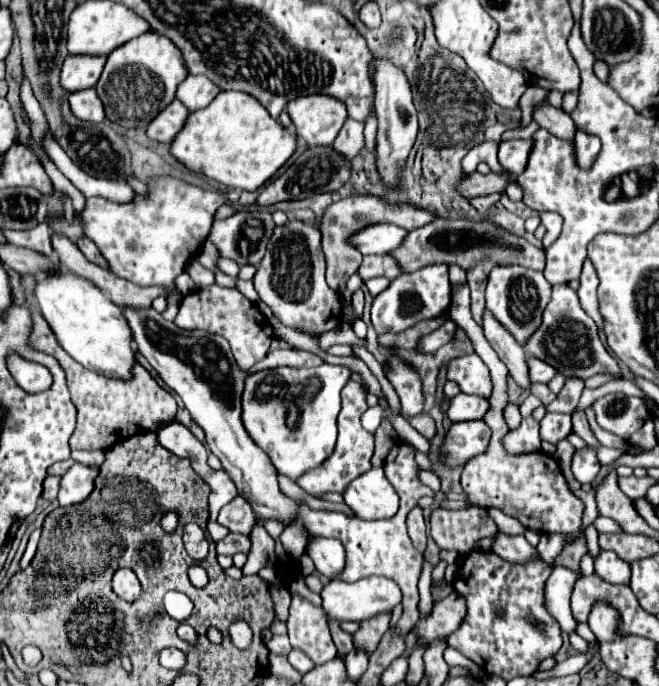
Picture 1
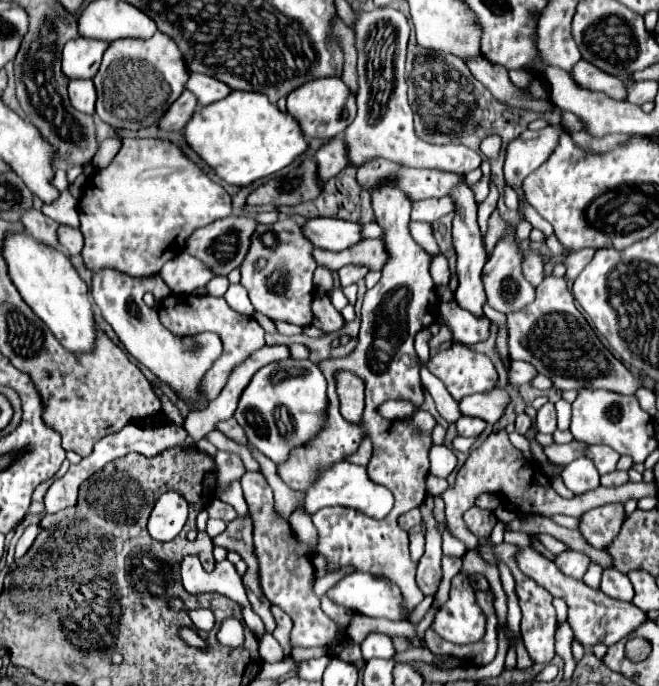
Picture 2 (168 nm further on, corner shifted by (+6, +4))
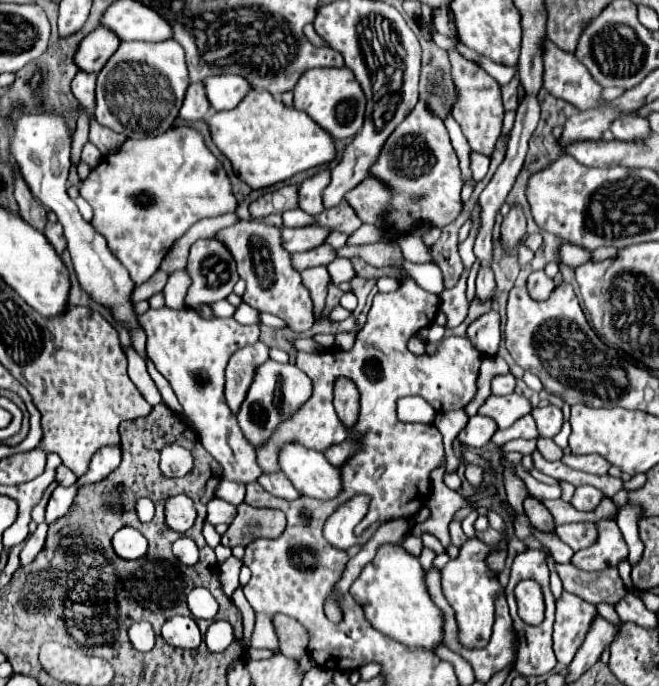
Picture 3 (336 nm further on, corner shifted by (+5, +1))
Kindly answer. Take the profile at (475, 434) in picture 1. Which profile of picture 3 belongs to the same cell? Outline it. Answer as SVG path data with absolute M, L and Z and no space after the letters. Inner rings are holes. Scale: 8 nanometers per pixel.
M474 415L474 417L470 417L466 429L460 431L458 441L464 443L466 447L480 449L492 439L492 435L496 431L498 431L498 425L494 425L494 419L484 417L484 415Z

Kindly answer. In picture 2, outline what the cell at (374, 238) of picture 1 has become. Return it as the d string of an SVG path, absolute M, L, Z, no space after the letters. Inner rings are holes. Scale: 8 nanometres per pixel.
M313 218L305 226L305 236L315 248L341 252L363 240L359 222L341 222L339 218Z

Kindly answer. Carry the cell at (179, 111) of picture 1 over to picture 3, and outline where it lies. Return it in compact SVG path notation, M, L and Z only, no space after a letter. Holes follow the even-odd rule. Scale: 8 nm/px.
M202 81L190 83L184 105L180 109L180 117L184 121L196 121L196 119L204 119L206 113L208 113L208 97L204 91L204 83Z

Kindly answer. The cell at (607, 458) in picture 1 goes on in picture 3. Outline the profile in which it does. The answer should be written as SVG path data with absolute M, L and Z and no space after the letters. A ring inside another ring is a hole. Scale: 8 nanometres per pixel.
M538 439L538 451L544 455L548 461L560 461L562 459L562 449L552 441L552 439Z

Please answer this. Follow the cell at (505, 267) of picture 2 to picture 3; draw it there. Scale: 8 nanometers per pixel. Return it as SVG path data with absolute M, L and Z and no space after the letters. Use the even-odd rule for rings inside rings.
M510 205L510 213L502 221L502 241L506 247L514 247L526 233L526 217L520 205Z

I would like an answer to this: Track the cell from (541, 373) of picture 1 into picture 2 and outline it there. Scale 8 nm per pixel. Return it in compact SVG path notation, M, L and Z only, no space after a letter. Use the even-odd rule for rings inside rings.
M511 362L511 370L509 370L509 382L515 384L527 384L537 376L537 370L533 370L533 366L529 366L527 362Z

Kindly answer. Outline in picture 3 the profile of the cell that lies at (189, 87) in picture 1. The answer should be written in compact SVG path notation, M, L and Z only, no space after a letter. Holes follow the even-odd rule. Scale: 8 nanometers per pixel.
M238 75L208 77L204 85L214 111L234 109L242 101L242 97L246 97L246 93L250 91L250 83Z

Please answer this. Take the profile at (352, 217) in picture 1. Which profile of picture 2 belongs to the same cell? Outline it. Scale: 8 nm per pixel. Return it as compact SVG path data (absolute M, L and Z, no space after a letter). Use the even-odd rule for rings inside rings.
M317 266L317 270L315 270L315 288L317 288L317 292L321 292L321 294L327 294L331 288L333 288L333 270L329 270L327 266Z

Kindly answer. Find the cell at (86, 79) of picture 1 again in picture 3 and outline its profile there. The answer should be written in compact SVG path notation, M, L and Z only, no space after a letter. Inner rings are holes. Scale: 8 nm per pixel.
M100 25L80 43L78 53L74 55L74 61L78 69L88 73L98 73L112 57L112 53L118 49L118 45L120 45L118 35L106 29L104 25Z

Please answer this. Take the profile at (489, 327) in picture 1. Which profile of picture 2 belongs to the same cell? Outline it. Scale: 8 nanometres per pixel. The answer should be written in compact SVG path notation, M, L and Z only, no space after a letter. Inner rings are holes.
M459 186L457 190L451 192L451 196L457 202L457 214L455 214L455 220L453 220L453 244L455 244L455 252L457 252L459 288L455 292L455 300L459 302L461 308L469 310L471 314L477 314L479 318L485 318L483 306L485 306L487 298L485 298L485 290L483 290L483 282L481 282L481 270L483 270L483 266L487 262L487 252L485 252L481 232L479 232L479 224L477 224L475 194L467 186Z

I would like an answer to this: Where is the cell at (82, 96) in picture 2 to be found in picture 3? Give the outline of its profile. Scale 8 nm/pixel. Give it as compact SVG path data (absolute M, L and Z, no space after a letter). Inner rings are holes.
M78 71L76 77L74 77L74 81L72 81L72 93L74 93L74 97L88 111L94 109L94 105L96 105L94 85L96 85L96 73L86 73L86 71Z

